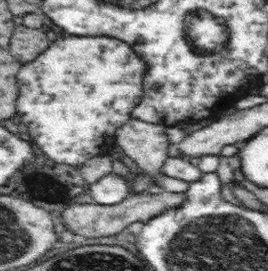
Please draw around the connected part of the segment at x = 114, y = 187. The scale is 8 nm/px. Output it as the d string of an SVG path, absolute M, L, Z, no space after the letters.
M109 173L89 185L90 195L96 204L112 205L132 196L131 185L124 177Z

